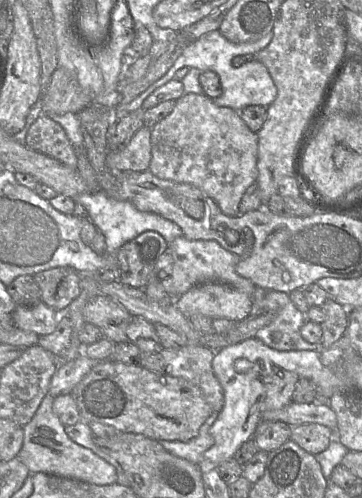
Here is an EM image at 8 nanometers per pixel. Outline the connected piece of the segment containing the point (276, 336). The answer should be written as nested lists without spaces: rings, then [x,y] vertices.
[[[256,287],[250,315],[273,312],[274,319],[256,332],[255,338],[277,351],[319,351],[319,345],[308,343],[300,333],[306,316],[289,298],[289,294]]]

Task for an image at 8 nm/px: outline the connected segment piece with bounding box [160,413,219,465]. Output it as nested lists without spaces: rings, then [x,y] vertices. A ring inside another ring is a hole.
[[[212,413],[201,425],[198,435],[187,441],[160,441],[162,446],[171,454],[186,459],[197,465],[204,464],[204,452],[214,444],[214,438],[210,434],[210,428],[216,421],[219,413]]]

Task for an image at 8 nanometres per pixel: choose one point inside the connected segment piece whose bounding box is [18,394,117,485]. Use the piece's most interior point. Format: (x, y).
(46, 447)

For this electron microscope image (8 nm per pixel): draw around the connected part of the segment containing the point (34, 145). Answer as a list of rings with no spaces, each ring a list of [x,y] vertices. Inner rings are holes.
[[[42,114],[32,123],[24,144],[31,150],[77,169],[77,150],[62,126],[48,115]]]

